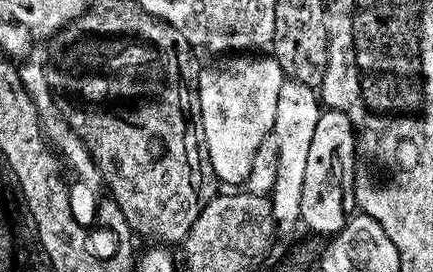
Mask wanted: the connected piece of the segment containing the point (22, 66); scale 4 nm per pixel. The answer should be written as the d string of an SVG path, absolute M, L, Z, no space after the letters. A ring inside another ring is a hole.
M36 45L31 48L30 53L18 64L19 76L25 85L26 92L30 94L34 105L37 106L39 119L42 122L43 130L47 135L47 140L55 148L64 164L75 173L77 182L72 182L70 186L70 204L72 206L73 217L77 223L83 226L92 226L97 213L99 203L99 191L102 190L102 179L99 168L96 166L88 152L87 146L77 137L77 133L68 125L67 119L63 115L62 106L57 100L54 90L50 84L49 68L51 65L50 50L43 45Z

